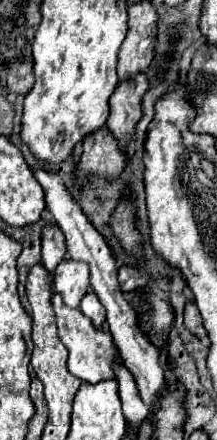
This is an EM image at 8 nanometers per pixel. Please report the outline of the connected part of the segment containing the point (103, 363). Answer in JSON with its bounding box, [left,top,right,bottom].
[52,294,122,384]

